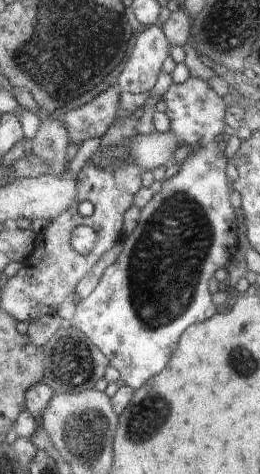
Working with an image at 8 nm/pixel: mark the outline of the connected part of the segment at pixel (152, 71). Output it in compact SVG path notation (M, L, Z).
M160 24L140 30L130 59L118 75L116 86L120 91L143 94L154 89L162 61L168 57L168 40Z

